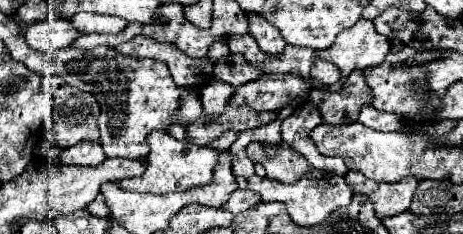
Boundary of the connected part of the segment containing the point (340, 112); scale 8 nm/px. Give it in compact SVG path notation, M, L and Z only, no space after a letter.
M362 71L350 73L338 93L312 89L308 99L308 103L322 115L322 123L328 125L354 123L358 119L362 105L370 105L372 101L374 93L366 83L366 75Z

